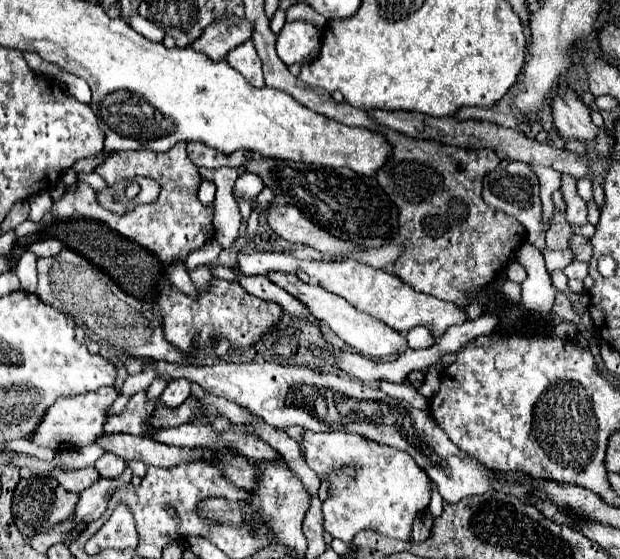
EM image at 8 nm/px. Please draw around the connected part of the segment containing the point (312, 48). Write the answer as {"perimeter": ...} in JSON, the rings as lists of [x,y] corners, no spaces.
{"perimeter":[[[287,22],[277,36],[277,56],[287,64],[311,64],[321,50],[321,30],[309,22]]]}

